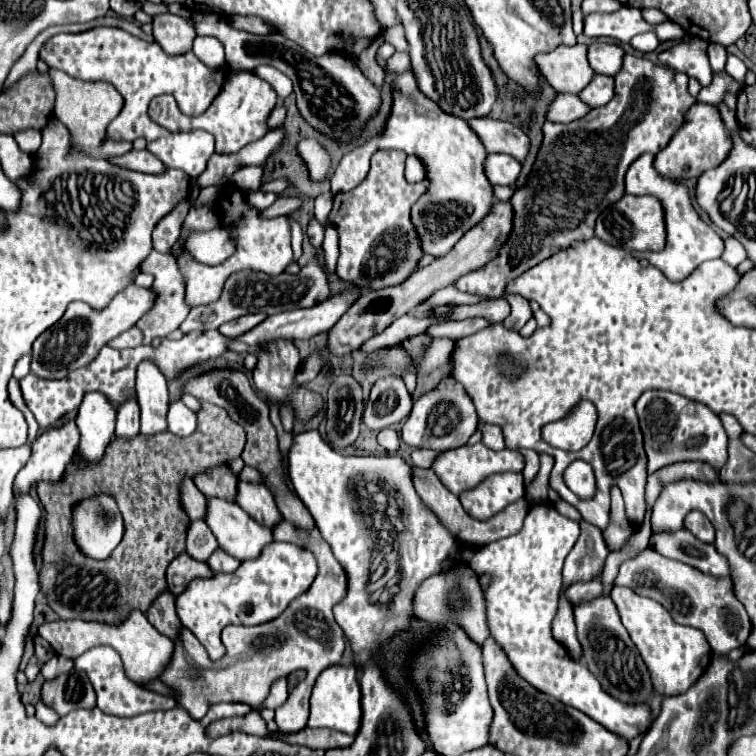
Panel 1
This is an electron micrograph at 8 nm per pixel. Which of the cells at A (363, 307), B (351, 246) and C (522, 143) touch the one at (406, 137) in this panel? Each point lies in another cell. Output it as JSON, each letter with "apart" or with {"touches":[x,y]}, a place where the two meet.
{"A":{"touches":[468,230]},"B":{"touches":[369,167]},"C":{"touches":[477,137]}}

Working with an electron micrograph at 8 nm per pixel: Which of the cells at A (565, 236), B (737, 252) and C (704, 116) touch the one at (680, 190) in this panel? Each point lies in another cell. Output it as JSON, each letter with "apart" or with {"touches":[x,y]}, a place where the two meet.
{"A":{"touches":[629,167]},"B":{"touches":[723,249]},"C":{"touches":[664,174]}}

